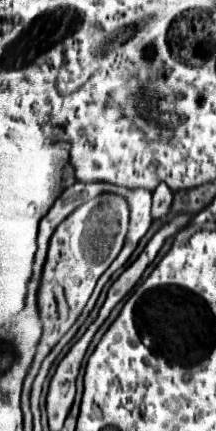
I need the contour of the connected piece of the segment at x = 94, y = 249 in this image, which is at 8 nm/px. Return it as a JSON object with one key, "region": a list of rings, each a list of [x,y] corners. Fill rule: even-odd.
{"region":[[[101,194],[101,196],[85,202],[83,206],[79,206],[73,214],[69,214],[57,226],[55,234],[51,236],[47,260],[45,260],[45,266],[43,266],[41,284],[39,284],[39,290],[37,290],[37,308],[39,308],[39,318],[43,322],[43,334],[41,334],[41,340],[37,344],[33,364],[31,364],[31,368],[25,376],[25,382],[23,382],[23,394],[21,394],[23,412],[31,412],[29,410],[31,382],[37,376],[37,370],[39,370],[43,358],[51,352],[51,348],[61,340],[61,336],[79,318],[79,314],[85,308],[99,276],[111,266],[111,262],[121,252],[123,240],[125,240],[125,234],[127,234],[127,224],[129,224],[127,202],[121,196],[115,196],[115,194]],[[53,288],[63,288],[65,310],[59,308],[57,298],[53,294]]]}

